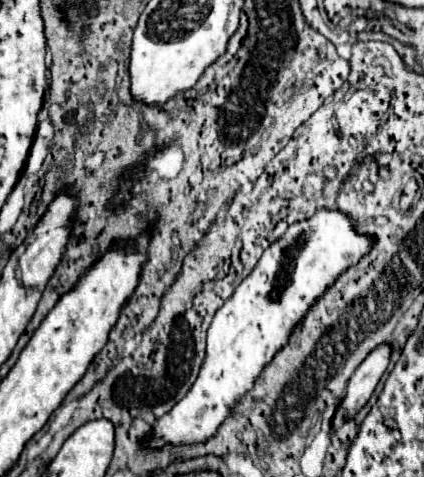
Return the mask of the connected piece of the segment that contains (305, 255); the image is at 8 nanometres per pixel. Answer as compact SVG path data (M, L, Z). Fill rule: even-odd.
M319 208L311 218L291 224L287 232L263 252L253 272L235 288L233 296L215 312L213 322L207 330L205 360L201 364L197 380L193 382L193 386L189 388L183 400L179 400L169 412L157 418L151 434L143 438L141 444L145 444L147 448L163 448L165 444L185 446L185 444L207 442L217 432L217 428L225 422L225 418L231 414L231 408L253 388L263 368L275 358L275 354L281 348L287 346L289 336L305 320L311 306L325 294L327 288L333 286L333 282L341 274L357 266L359 260L365 254L369 254L373 242L375 242L375 236L357 234L353 218L341 210Z

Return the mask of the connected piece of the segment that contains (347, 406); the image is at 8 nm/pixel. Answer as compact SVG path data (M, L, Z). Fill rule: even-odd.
M381 344L355 370L355 374L347 382L345 396L339 402L339 408L343 410L341 412L343 420L351 420L367 404L367 400L371 398L381 374L385 372L385 368L389 364L389 352L391 352L389 346Z

